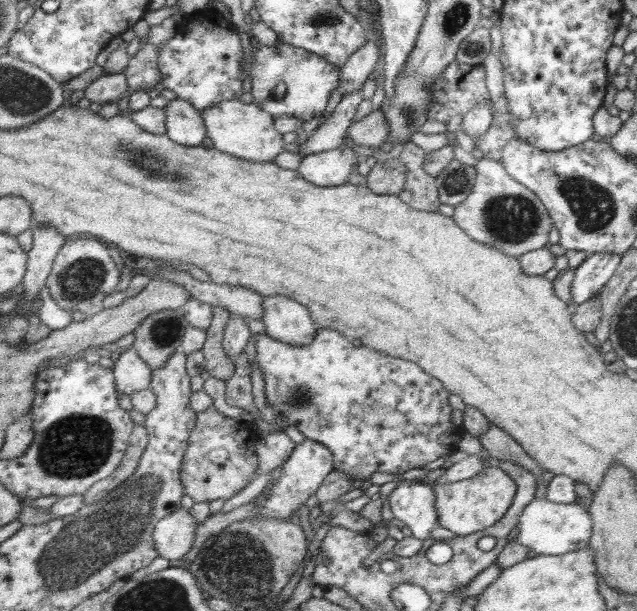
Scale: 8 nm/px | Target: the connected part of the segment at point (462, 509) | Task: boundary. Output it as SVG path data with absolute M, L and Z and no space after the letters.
M485 458L482 462L483 470L471 479L443 485L435 482L427 484L435 492L438 525L450 529L457 536L467 536L495 525L513 503L517 489L513 479L499 467L489 467Z

